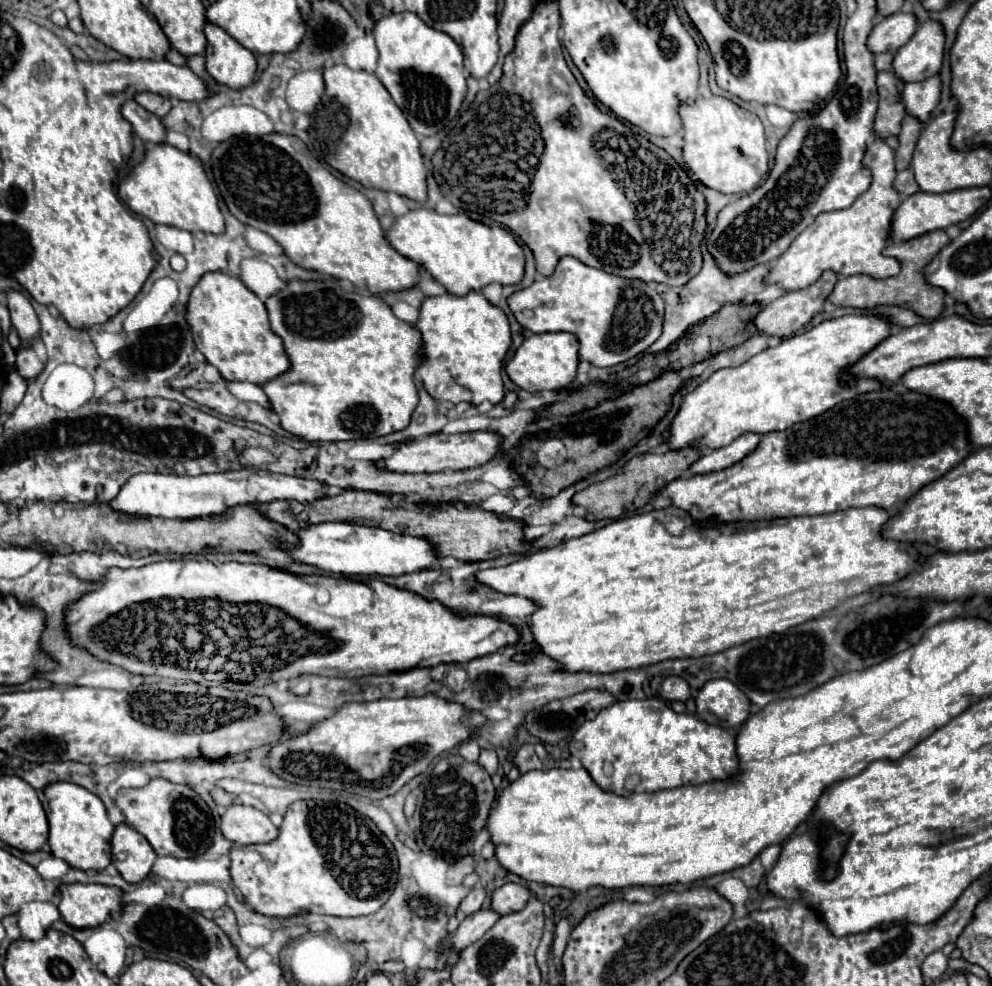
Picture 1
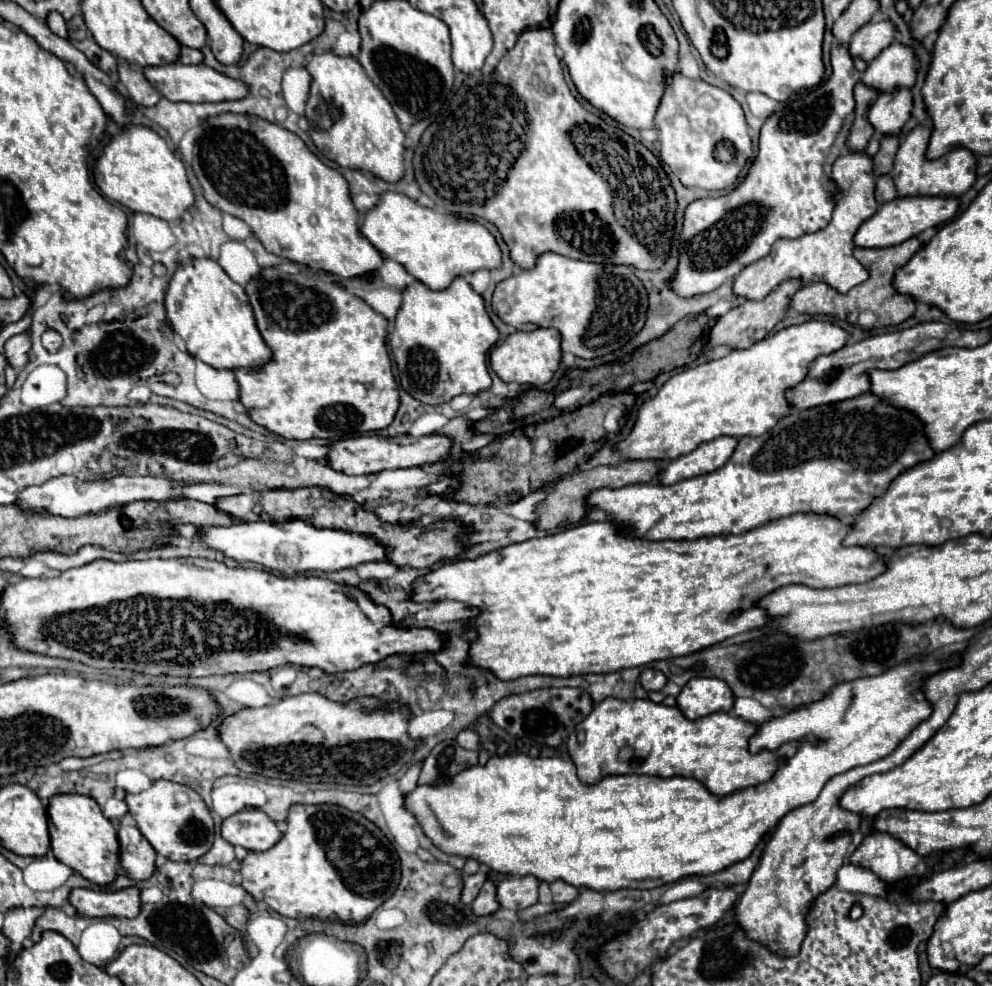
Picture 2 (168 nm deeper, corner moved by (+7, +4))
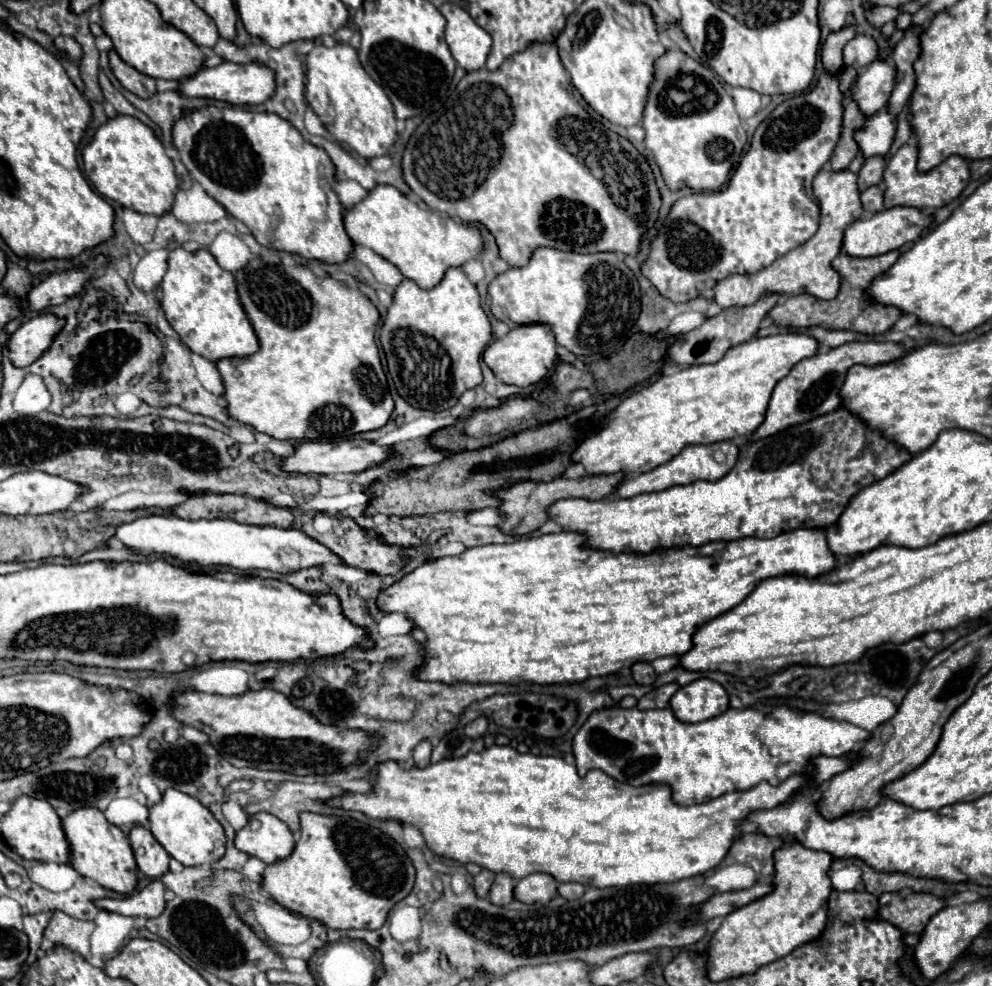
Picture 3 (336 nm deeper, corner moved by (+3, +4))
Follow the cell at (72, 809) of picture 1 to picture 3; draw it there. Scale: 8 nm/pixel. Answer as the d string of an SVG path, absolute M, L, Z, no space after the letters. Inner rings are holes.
M80 807L62 817L62 827L70 845L70 865L82 875L94 879L98 885L116 893L130 893L136 887L136 861L128 837L96 807Z

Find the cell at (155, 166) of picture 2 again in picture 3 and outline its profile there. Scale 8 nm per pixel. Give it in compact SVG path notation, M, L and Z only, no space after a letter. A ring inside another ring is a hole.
M118 115L108 119L82 151L84 171L94 183L96 191L106 199L120 203L146 215L164 215L174 205L174 195L180 187L172 159L166 155L164 145L154 131L136 117Z

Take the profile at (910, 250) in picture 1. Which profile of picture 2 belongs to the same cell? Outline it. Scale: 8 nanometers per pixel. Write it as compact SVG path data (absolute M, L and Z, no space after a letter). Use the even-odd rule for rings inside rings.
M908 239L900 245L894 247L886 247L886 249L854 249L852 255L866 267L866 271L870 273L870 279L852 287L848 293L838 293L834 291L830 285L826 283L812 283L812 285L804 285L796 291L796 295L790 299L790 309L798 311L798 313L806 313L806 315L832 315L838 317L842 321L848 321L852 325L856 325L856 317L862 311L872 311L878 317L878 327L888 327L888 325L900 325L902 321L906 321L914 309L916 309L916 301L908 295L900 295L894 287L892 287L892 277L894 271L902 265L908 263L908 259L922 247L922 243L918 239Z

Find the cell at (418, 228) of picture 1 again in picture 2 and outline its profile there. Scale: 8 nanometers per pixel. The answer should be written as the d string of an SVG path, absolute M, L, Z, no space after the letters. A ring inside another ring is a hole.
M380 193L378 203L366 211L360 223L360 233L380 251L382 257L398 261L412 277L434 291L446 289L458 275L468 275L478 269L496 269L502 265L500 247L484 225L422 207L402 193Z

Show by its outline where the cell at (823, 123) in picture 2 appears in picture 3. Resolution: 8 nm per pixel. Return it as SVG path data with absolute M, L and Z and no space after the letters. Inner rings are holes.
M822 73L816 87L808 95L794 95L778 105L766 121L754 131L748 153L742 157L726 191L692 193L674 203L660 235L652 243L648 261L642 273L650 283L670 301L684 303L698 295L706 295L718 281L732 273L756 273L788 253L796 245L808 241L820 227L820 205L812 191L816 173L830 161L834 147L842 133L844 93L840 91L840 77L836 73Z

